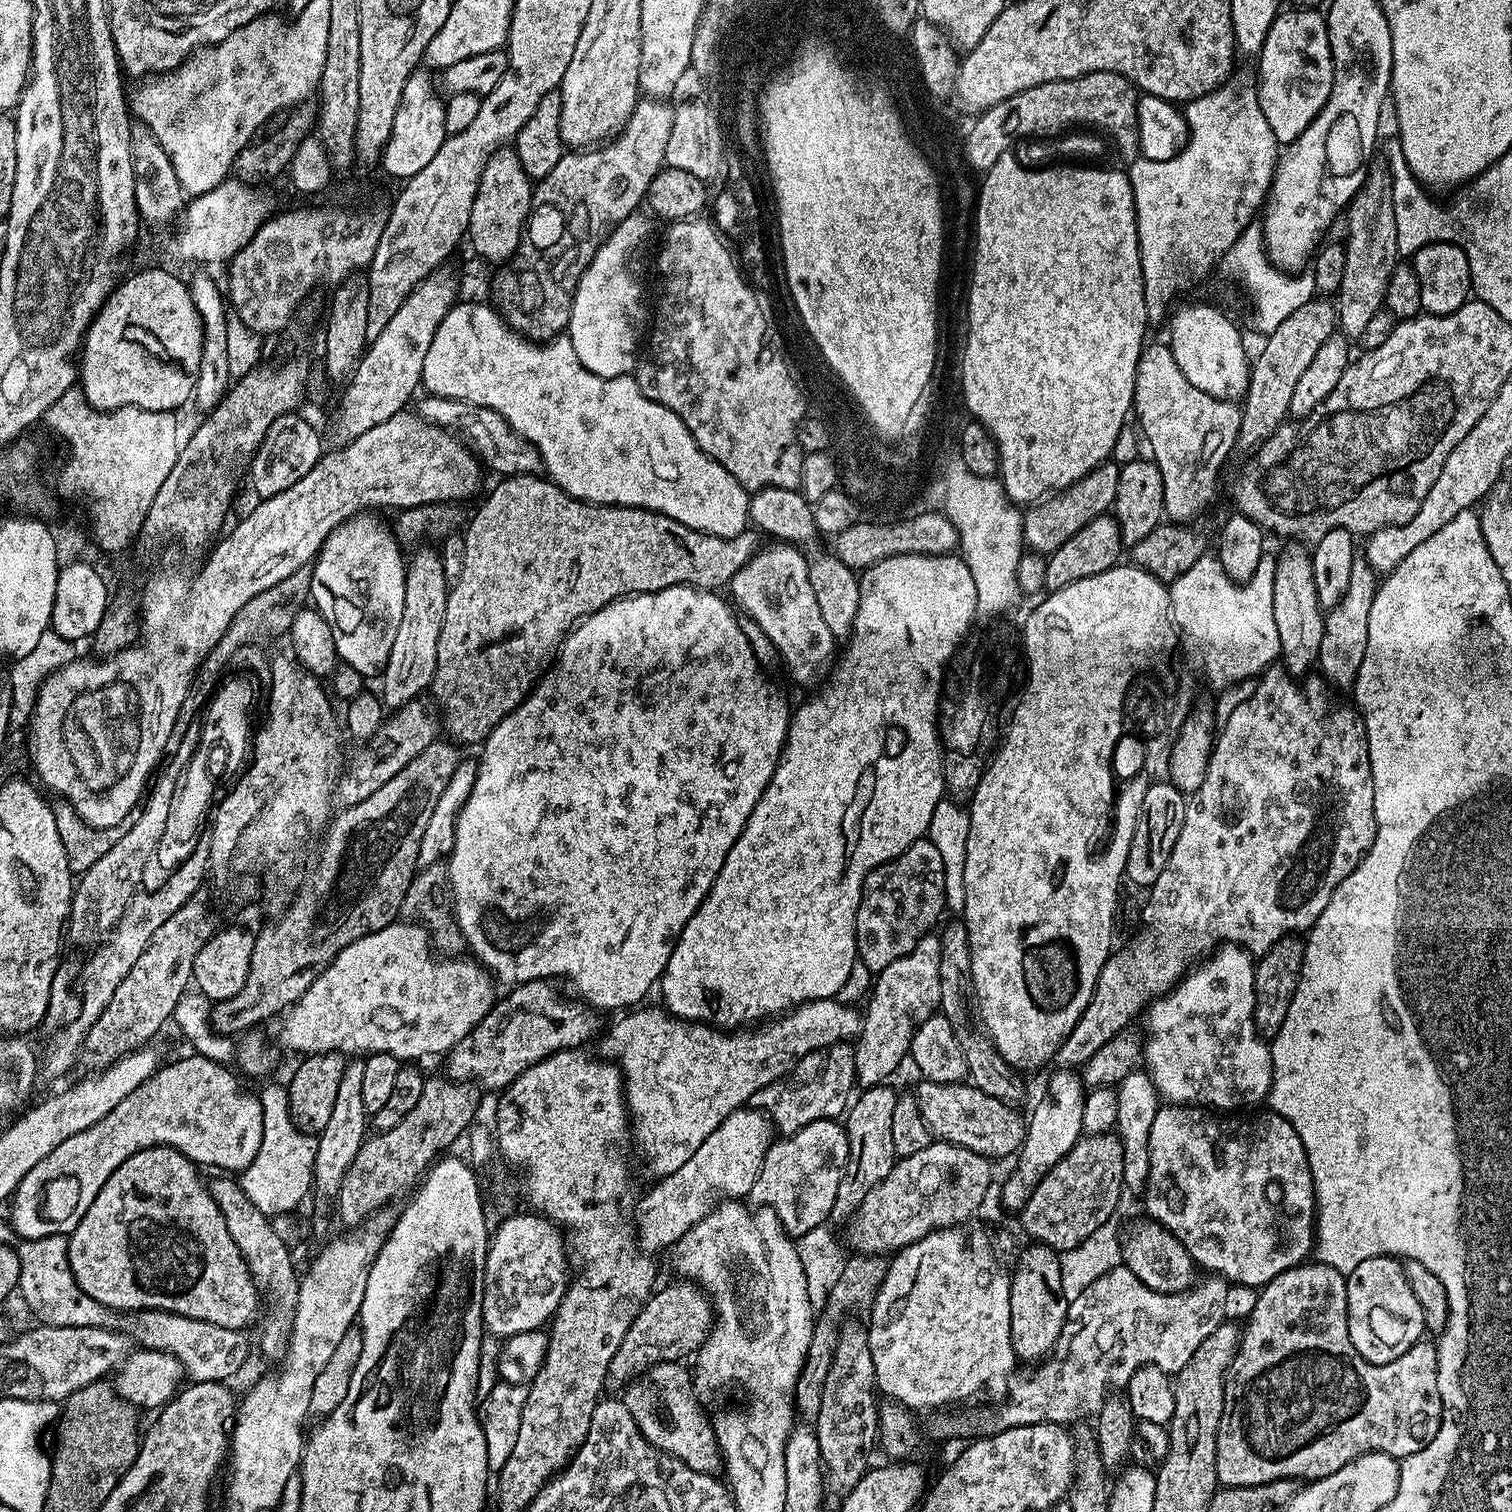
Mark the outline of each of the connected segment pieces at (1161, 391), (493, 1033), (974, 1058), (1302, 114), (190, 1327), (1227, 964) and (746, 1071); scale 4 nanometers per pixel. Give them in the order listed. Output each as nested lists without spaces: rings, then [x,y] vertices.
[[[1156,356],[1140,369],[1134,382],[1132,399],[1134,416],[1140,419],[1140,428],[1152,447],[1151,459],[1155,460],[1158,470],[1164,468],[1164,456],[1188,456],[1188,436],[1200,436],[1200,488],[1192,488],[1184,494],[1164,494],[1164,515],[1172,522],[1192,522],[1195,516],[1204,512],[1204,500],[1212,496],[1216,488],[1216,475],[1224,464],[1224,459],[1236,448],[1240,429],[1239,403],[1220,400],[1217,396],[1190,386],[1183,374],[1175,370],[1164,372],[1164,360]]]
[[[531,980],[515,985],[509,991],[512,992],[509,996],[501,995],[486,1014],[486,1018],[482,1018],[482,1022],[478,1022],[478,1026],[474,1026],[474,1030],[470,1030],[470,1034],[466,1034],[466,1038],[462,1038],[462,1042],[455,1044],[452,1051],[447,1053],[447,1075],[453,1080],[472,1081],[485,1089],[488,1087],[500,1090],[517,1080],[530,1066],[542,1062],[556,1052],[564,1051],[565,1048],[580,1048],[592,1035],[595,1037],[601,1031],[600,1020],[596,1017],[599,1016],[597,1009],[579,999],[567,1000],[566,997],[559,996],[552,986],[546,980]]]
[[[956,920],[950,923],[939,933],[940,945],[942,946],[941,961],[939,963],[940,1012],[954,1031],[958,1046],[965,1056],[968,1067],[967,1079],[982,1094],[990,1094],[990,1098],[1004,1100],[1013,1106],[1019,1105],[1019,1100],[1024,1096],[1024,1080],[1019,1071],[1007,1064],[993,1046],[988,1033],[976,1019],[975,992],[972,984],[972,959],[969,952],[969,940],[963,921]]]
[[[1293,8],[1281,11],[1274,18],[1266,34],[1266,42],[1260,47],[1260,76],[1256,93],[1274,130],[1276,139],[1287,146],[1297,140],[1314,122],[1314,118],[1326,106],[1334,82],[1334,62],[1328,45],[1328,21],[1323,11],[1314,8]]]
[[[160,1309],[142,1310],[137,1316],[141,1330],[139,1343],[147,1349],[168,1352],[176,1357],[191,1381],[227,1381],[241,1368],[246,1358],[246,1344],[239,1338],[241,1335],[237,1329]]]
[[[1225,942],[1197,964],[1200,965],[1196,969],[1193,967],[1191,970],[1185,971],[1184,975],[1163,996],[1151,1001],[1143,1013],[1143,1016],[1145,1015],[1146,1036],[1142,1038],[1142,1064],[1148,1073],[1149,1079],[1152,1080],[1153,1086],[1156,1087],[1156,1095],[1161,1101],[1168,1104],[1199,1106],[1209,1110],[1219,1110],[1224,1114],[1231,1113],[1233,1110],[1240,1110],[1236,1108],[1248,1108],[1251,1104],[1263,1105],[1267,1101],[1268,1091],[1272,1085],[1272,1050],[1269,1041],[1256,1031],[1256,1023],[1253,1020],[1254,970],[1256,969],[1254,957],[1251,952],[1247,952],[1239,944]]]
[[[836,998],[807,1000],[751,1030],[721,1030],[711,1024],[679,1020],[660,1006],[640,1006],[621,1015],[624,1017],[608,1033],[605,1031],[599,1037],[599,1051],[615,1063],[624,1078],[624,1098],[628,1105],[630,1132],[633,1137],[636,1135],[637,1146],[644,1148],[644,1160],[656,1178],[674,1174],[674,1170],[681,1168],[685,1162],[690,1162],[698,1146],[702,1146],[702,1142],[706,1142],[706,1138],[710,1138],[710,1134],[718,1130],[720,1123],[735,1108],[745,1107],[751,1101],[748,1100],[751,1096],[758,1095],[763,1088],[782,1079],[803,1056],[808,1056],[819,1048],[827,1050],[834,1044],[859,1037],[861,1013],[855,1012],[848,1004],[839,1004],[838,1001]]]

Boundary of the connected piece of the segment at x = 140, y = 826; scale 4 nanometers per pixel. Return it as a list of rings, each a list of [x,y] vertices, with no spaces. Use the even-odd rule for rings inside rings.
[[[166,774],[159,776],[155,777],[143,801],[142,818],[138,818],[138,823],[107,854],[102,854],[102,858],[98,858],[98,862],[94,862],[90,870],[83,872],[75,881],[70,913],[71,939],[73,936],[76,940],[85,940],[86,943],[95,945],[116,927],[128,903],[136,897],[141,887],[140,879],[143,878],[148,863],[150,866],[156,855],[156,847],[162,838],[162,830],[166,827],[171,798],[177,785],[175,777],[170,778]]]

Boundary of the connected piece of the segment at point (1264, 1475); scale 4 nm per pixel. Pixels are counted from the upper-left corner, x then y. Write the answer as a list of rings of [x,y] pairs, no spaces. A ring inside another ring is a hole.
[[[1301,1262],[1296,1267],[1278,1274],[1268,1284],[1259,1289],[1254,1310],[1248,1316],[1242,1328],[1240,1349],[1224,1382],[1224,1409],[1216,1435],[1216,1479],[1226,1488],[1249,1488],[1259,1484],[1269,1484],[1275,1480],[1294,1480],[1311,1482],[1321,1480],[1334,1470],[1342,1470],[1354,1458],[1371,1452],[1381,1452],[1387,1456],[1403,1458],[1422,1450],[1440,1429],[1440,1395],[1438,1394],[1438,1374],[1436,1373],[1436,1346],[1428,1338],[1421,1338],[1402,1358],[1394,1358],[1394,1362],[1371,1364],[1354,1350],[1350,1342],[1348,1329],[1348,1303],[1346,1302],[1346,1286],[1348,1281],[1345,1273],[1334,1270],[1329,1264],[1319,1262]]]

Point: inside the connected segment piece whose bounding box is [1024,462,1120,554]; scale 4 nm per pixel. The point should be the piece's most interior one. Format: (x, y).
(1049, 522)

